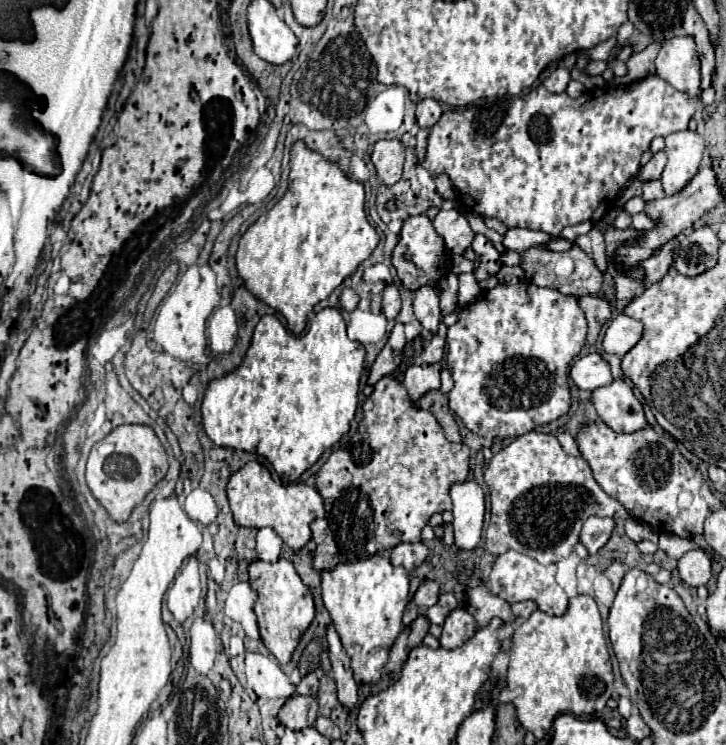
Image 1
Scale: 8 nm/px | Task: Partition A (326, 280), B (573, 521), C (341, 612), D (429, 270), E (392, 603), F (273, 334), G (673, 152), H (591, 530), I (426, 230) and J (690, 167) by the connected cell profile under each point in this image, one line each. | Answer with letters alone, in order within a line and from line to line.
A
B
C E
D I
F
G J
H

